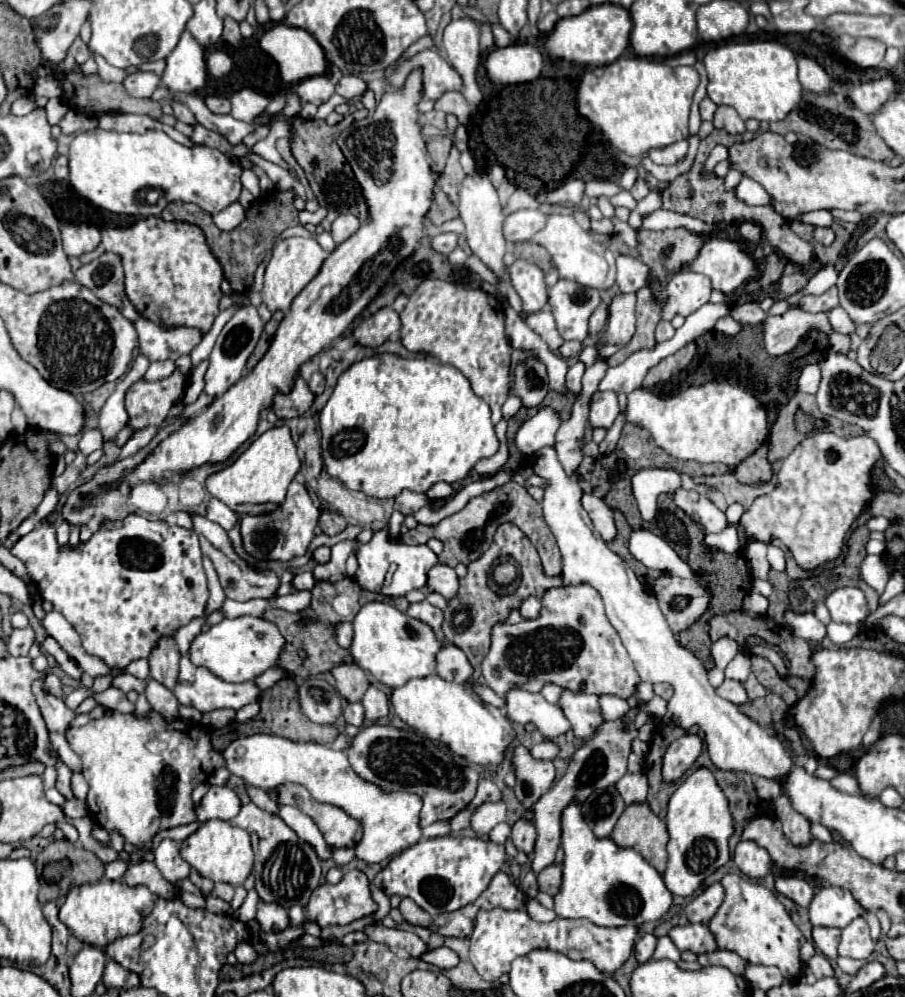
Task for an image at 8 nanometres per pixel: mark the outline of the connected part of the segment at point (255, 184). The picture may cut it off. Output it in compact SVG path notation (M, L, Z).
M245 170L245 172L243 172L241 184L243 184L243 188L247 188L255 198L261 194L261 190L259 190L259 178L257 178L257 174L255 174L253 170Z

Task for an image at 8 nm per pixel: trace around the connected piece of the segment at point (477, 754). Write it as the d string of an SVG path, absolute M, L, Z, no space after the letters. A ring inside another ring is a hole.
M437 674L425 678L413 678L405 686L395 688L391 694L395 714L429 740L437 740L451 748L457 756L463 756L471 764L499 764L505 748L513 742L515 730L503 710L485 704L469 684L447 682Z

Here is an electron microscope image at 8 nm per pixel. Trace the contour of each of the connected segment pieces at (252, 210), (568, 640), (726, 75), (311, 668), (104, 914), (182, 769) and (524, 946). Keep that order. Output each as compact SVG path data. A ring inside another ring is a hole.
M269 190L265 192L263 196L259 196L247 210L245 214L245 220L231 232L223 232L219 230L213 220L211 220L211 214L207 214L205 210L201 210L197 204L185 204L185 202L171 202L163 212L161 212L161 218L163 220L181 220L181 222L189 222L189 224L195 224L199 226L201 230L205 228L205 238L207 238L207 244L211 248L211 252L217 256L217 260L221 262L223 266L223 272L225 272L225 278L231 282L231 288L233 292L237 294L243 294L251 288L253 284L253 276L255 276L255 270L257 266L261 264L261 260L271 252L275 240L279 240L279 234L285 230L285 228L291 228L291 226L297 226L299 220L297 220L297 208L295 208L295 190Z
M579 584L579 586L559 586L559 588L549 588L543 594L543 608L539 618L535 620L523 620L519 624L497 624L493 628L491 636L491 650L485 656L481 670L485 676L487 686L499 694L505 696L507 690L511 688L523 688L529 692L539 692L541 686L547 682L555 682L561 688L569 688L573 692L591 692L591 694L615 694L623 700L631 698L641 684L641 678L621 644L619 634L611 626L611 622L605 616L603 600L595 588L589 588L589 584Z
M729 42L709 50L703 64L709 74L707 96L717 106L733 106L743 120L783 120L801 102L803 88L797 78L797 58L779 42Z
M343 578L339 582L319 582L315 588L313 588L313 602L309 608L297 612L297 614L291 614L291 612L285 612L285 610L267 610L263 614L263 618L269 618L271 622L275 622L281 630L281 634L285 634L285 650L279 658L279 666L283 666L285 670L289 670L289 674L293 674L295 680L303 680L307 676L315 676L315 674L323 674L323 672L329 672L333 666L341 664L341 662L351 662L351 654L349 650L341 648L341 646L335 646L335 624L339 622L345 622L345 620L353 620L355 612L371 602L371 600L381 600L381 602L389 602L391 606L399 608L401 612L405 612L405 606L409 606L409 602L405 598L391 598L391 596L383 596L383 594L373 594L369 590L363 590L353 578ZM339 596L347 596L351 598L349 600L349 606L351 610L345 610L345 616L335 610L335 600ZM301 620L307 620L305 624L297 624ZM299 652L305 652L305 658L301 660L299 658Z
M99 880L73 888L59 910L59 920L79 942L103 948L117 938L137 934L143 926L143 918L149 914L149 910L153 910L153 902L151 890L143 884L127 886L123 880Z
M109 710L99 720L93 720L81 728L69 728L65 736L73 752L77 752L83 760L83 776L89 784L87 806L91 818L95 818L95 822L105 830L117 830L129 844L135 846L145 846L159 830L195 822L197 814L191 800L193 788L225 766L225 758L213 750L211 734L201 724L165 720L155 710L149 716Z
M481 910L475 918L475 930L471 934L471 964L479 972L483 980L499 980L501 974L509 972L513 958L525 956L537 948L549 948L569 956L571 960L589 960L603 974L613 974L623 966L633 950L633 942L637 938L635 926L619 926L619 928L601 928L585 918L567 920L555 918L551 922L539 924L531 920L527 910Z

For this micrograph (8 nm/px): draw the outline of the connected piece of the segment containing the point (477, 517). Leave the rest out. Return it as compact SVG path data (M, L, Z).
M507 482L491 492L485 492L483 496L471 498L463 510L441 520L437 526L421 526L419 524L417 528L409 530L407 534L401 534L401 542L403 544L425 544L429 538L437 538L445 546L443 552L439 554L439 562L455 568L459 562L469 564L469 562L481 558L481 554L485 554L489 550L493 534L503 522L513 522L535 544L535 548L541 556L545 574L549 574L549 576L561 574L561 552L557 548L557 542L555 542L549 526L543 520L541 504L537 500L533 500L521 484L515 484L515 482Z

